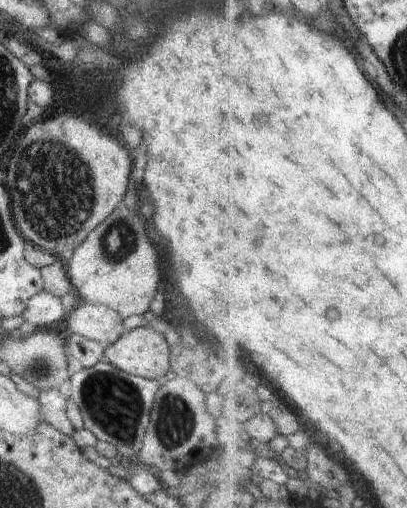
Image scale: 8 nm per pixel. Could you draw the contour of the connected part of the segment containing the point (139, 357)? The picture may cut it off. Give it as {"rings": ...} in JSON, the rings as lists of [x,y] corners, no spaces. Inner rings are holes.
{"rings":[[[135,328],[106,346],[104,358],[127,373],[163,382],[170,369],[170,346],[153,328]]]}

